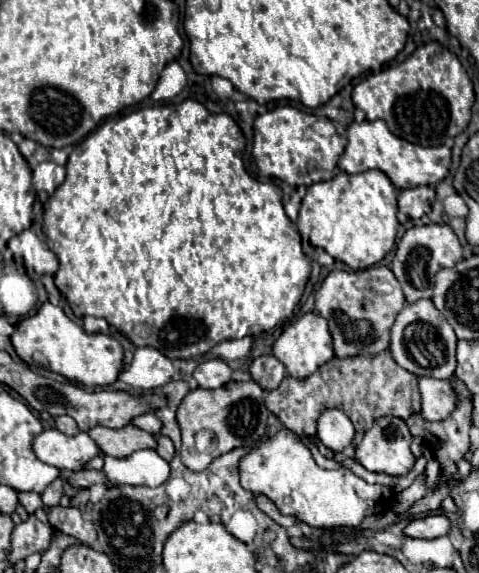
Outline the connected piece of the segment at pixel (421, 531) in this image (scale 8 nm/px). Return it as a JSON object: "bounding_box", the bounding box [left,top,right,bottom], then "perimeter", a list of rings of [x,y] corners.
{"bounding_box":[403,514,451,540],"perimeter":[[[433,514],[427,518],[419,518],[419,520],[411,520],[407,524],[407,528],[403,530],[403,534],[411,536],[411,538],[425,538],[425,540],[433,540],[439,536],[445,536],[451,528],[451,522],[447,516],[443,514]]]}

